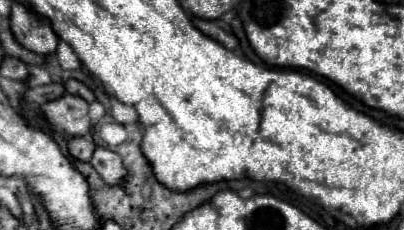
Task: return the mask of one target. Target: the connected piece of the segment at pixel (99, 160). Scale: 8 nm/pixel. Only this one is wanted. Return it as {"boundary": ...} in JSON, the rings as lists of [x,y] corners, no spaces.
{"boundary":[[[95,148],[91,166],[103,176],[103,180],[107,180],[107,184],[123,184],[123,176],[127,176],[121,156],[107,148]]]}

